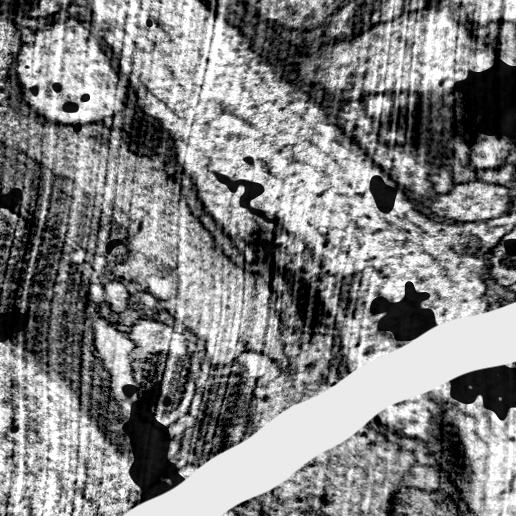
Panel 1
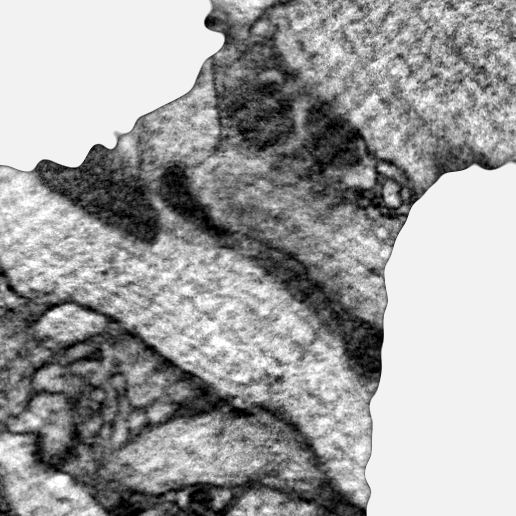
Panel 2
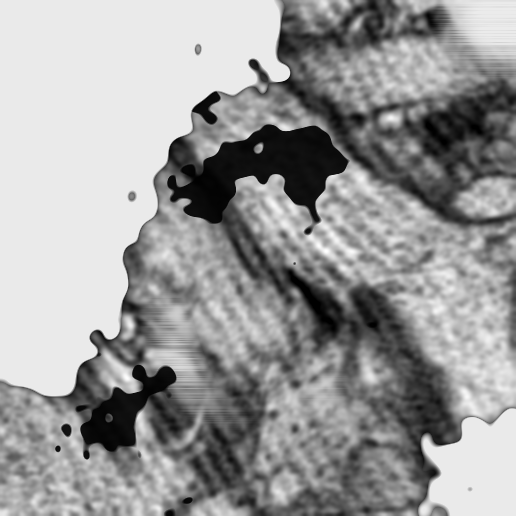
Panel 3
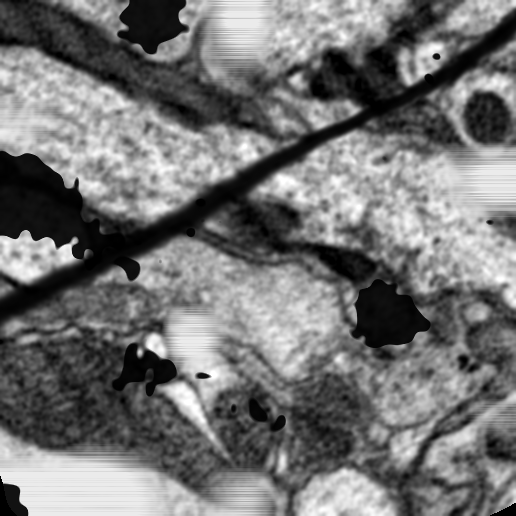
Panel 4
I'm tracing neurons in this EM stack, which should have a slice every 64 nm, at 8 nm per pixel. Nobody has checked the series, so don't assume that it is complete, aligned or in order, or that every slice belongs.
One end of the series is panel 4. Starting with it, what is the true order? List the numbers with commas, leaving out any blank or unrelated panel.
4, 1, 3, 2

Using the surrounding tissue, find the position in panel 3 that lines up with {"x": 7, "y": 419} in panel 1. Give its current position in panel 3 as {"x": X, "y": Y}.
{"x": 10, "y": 449}

